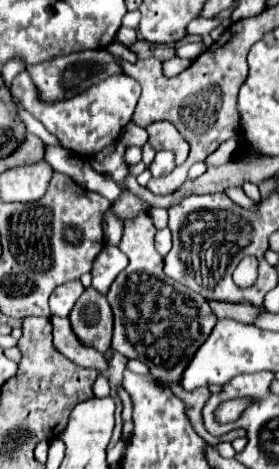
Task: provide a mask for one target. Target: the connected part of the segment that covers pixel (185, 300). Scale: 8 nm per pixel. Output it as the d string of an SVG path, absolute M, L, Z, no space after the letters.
M140 213L136 219L126 221L124 225L124 235L118 249L128 257L128 267L116 277L116 281L112 283L106 295L114 311L112 349L122 353L128 359L140 359L142 363L148 365L150 373L156 379L162 379L164 383L168 383L172 391L186 403L186 413L196 433L204 441L218 445L222 441L234 441L236 437L244 437L246 435L244 429L234 429L222 437L210 435L202 419L202 409L204 409L204 403L210 399L210 391L196 389L188 393L178 385L184 367L188 365L192 355L198 351L200 343L208 339L218 319L212 313L208 301L200 293L184 285L178 285L174 279L164 275L162 257L154 249L154 235L156 235L156 229L152 225L152 219L146 213Z

